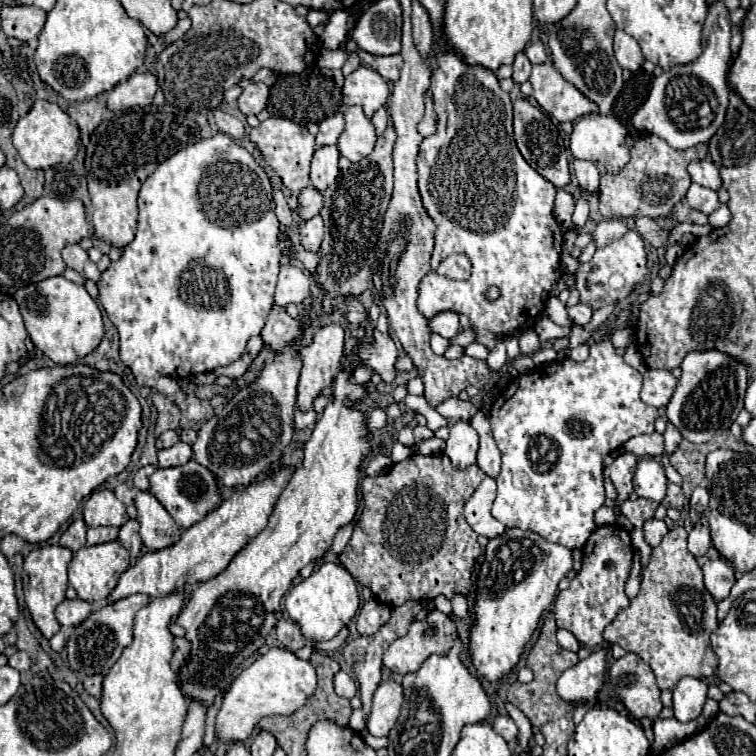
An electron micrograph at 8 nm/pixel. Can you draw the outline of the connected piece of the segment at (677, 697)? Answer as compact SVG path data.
M685 676L673 690L673 710L679 722L689 722L697 718L707 700L707 684L699 678Z

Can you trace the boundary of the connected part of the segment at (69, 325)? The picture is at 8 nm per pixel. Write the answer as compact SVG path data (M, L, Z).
M53 276L43 282L23 286L15 292L15 300L33 344L55 364L75 364L79 358L91 354L105 334L103 316L97 302L89 296L85 286L73 284L63 276Z

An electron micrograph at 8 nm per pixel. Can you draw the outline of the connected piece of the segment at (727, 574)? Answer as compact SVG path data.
M723 558L717 560L709 560L703 566L703 576L705 576L705 588L707 592L717 600L725 600L729 596L731 586L735 584L735 572L731 568L729 562L725 562Z

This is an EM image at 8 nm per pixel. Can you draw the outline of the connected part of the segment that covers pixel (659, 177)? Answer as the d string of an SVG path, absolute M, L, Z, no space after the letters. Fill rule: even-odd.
M639 134L635 140L635 146L631 150L631 158L617 174L603 174L601 176L601 188L599 188L599 212L605 218L635 218L635 216L647 216L647 218L671 218L673 206L683 200L687 194L687 188L691 186L691 178L687 172L689 162L707 158L707 144L697 144L687 150L675 150L665 140L661 140L655 134Z

